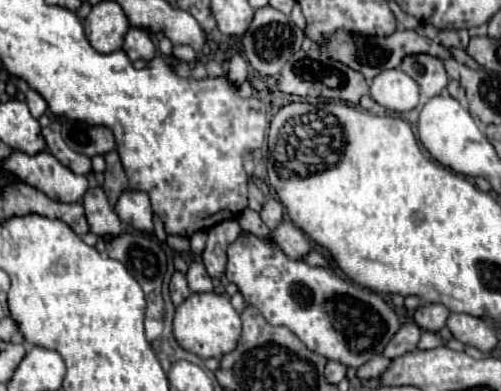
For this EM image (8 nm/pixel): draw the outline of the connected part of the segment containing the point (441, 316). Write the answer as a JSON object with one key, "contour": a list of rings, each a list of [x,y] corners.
{"contour":[[[424,304],[414,312],[414,322],[424,330],[438,332],[444,326],[448,314],[450,310],[442,304]]]}

